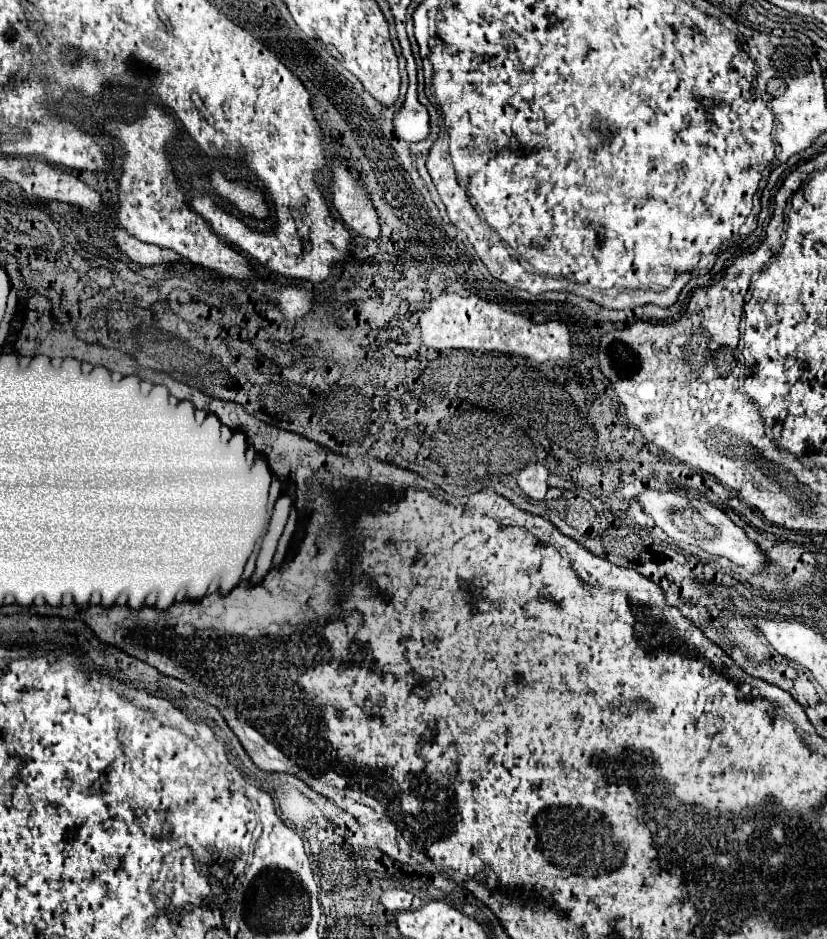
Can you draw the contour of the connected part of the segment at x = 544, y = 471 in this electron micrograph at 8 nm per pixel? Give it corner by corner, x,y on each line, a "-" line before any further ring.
532,463
526,469
520,471
518,475
518,485
520,489
534,501
542,501
546,491
548,491
548,467
542,463

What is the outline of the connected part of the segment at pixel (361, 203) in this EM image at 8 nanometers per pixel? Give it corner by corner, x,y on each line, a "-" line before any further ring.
334,163
329,171
332,182
327,190
344,225
356,235
376,239
380,231
378,217
366,191
352,179
350,171
344,165

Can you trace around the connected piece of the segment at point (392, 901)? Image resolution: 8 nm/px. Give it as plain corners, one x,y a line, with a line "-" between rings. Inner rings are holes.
388,889
382,893
380,903
390,911
406,911
412,905
412,893
404,889

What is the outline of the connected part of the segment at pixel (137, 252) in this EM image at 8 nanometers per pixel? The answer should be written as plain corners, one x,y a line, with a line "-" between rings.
116,229
114,231
114,239
116,239
116,245
130,257
132,263
138,263
138,265
158,265
158,263
172,263
172,261
180,261
180,263
188,263
184,257
176,255
174,251
170,249
160,249
156,245
150,245
150,243
142,243
138,239
134,239
130,233
126,233
124,229

